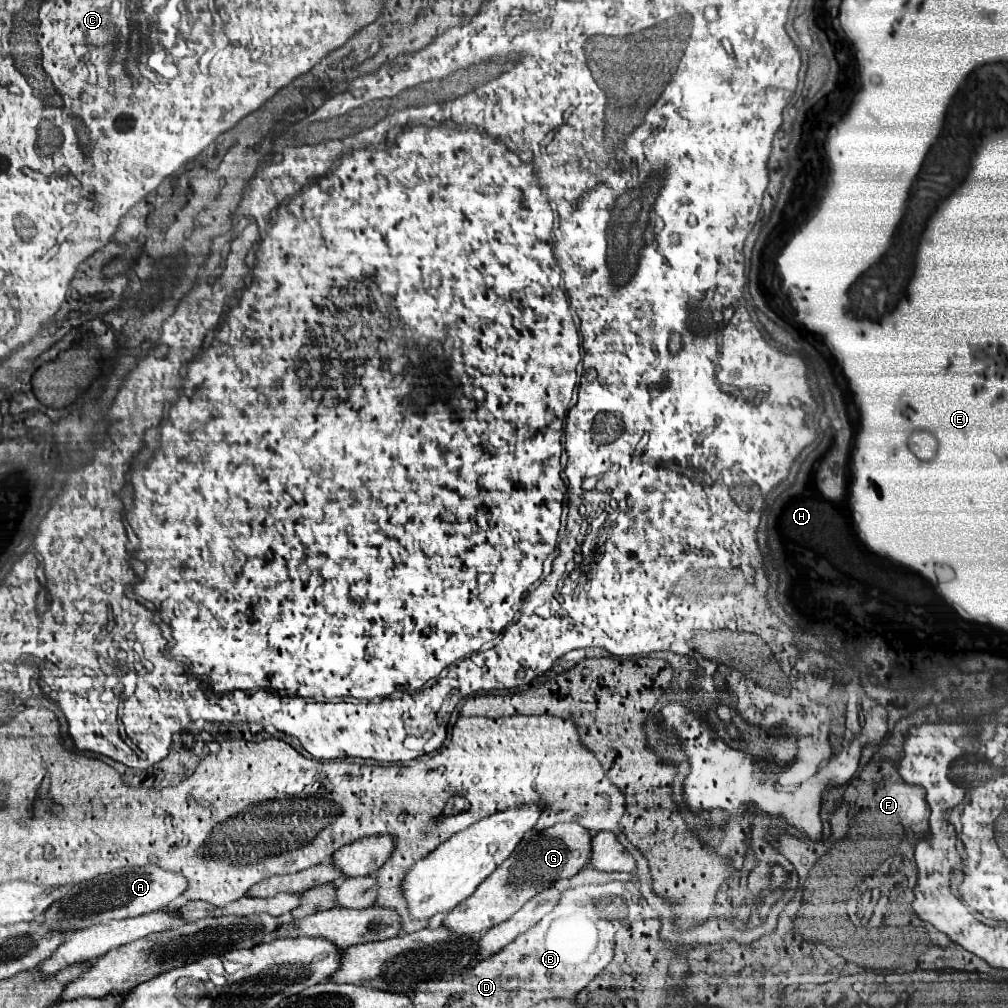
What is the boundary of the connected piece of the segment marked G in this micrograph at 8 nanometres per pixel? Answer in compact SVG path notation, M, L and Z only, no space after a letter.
M559 823L545 831L531 831L517 845L517 851L513 851L513 855L509 855L509 859L505 859L505 863L501 863L501 867L497 867L497 871L493 871L493 875L489 875L489 879L485 879L469 899L465 899L465 903L459 903L447 913L443 927L455 935L477 937L507 921L531 897L553 887L559 879L573 877L581 867L585 867L589 861L589 843L591 835L577 823Z

